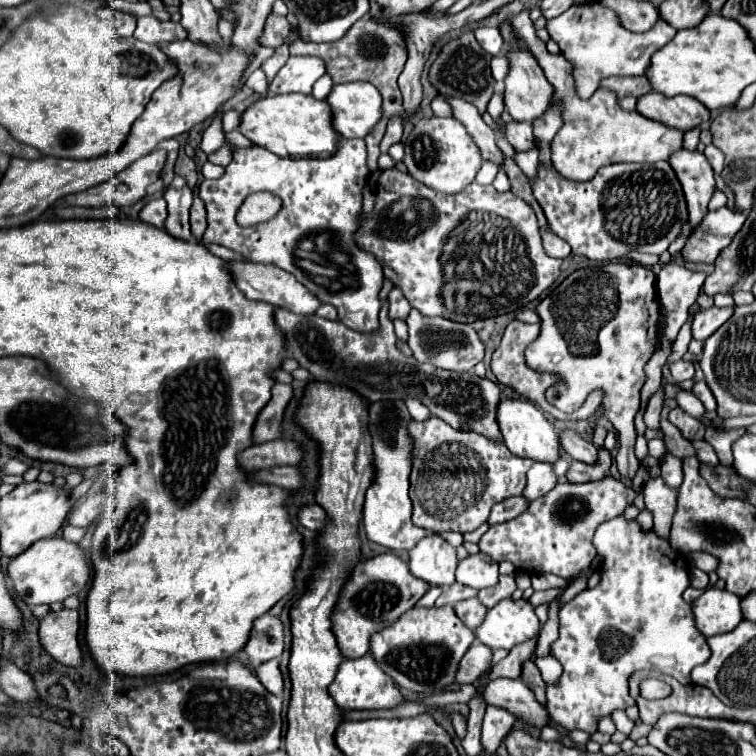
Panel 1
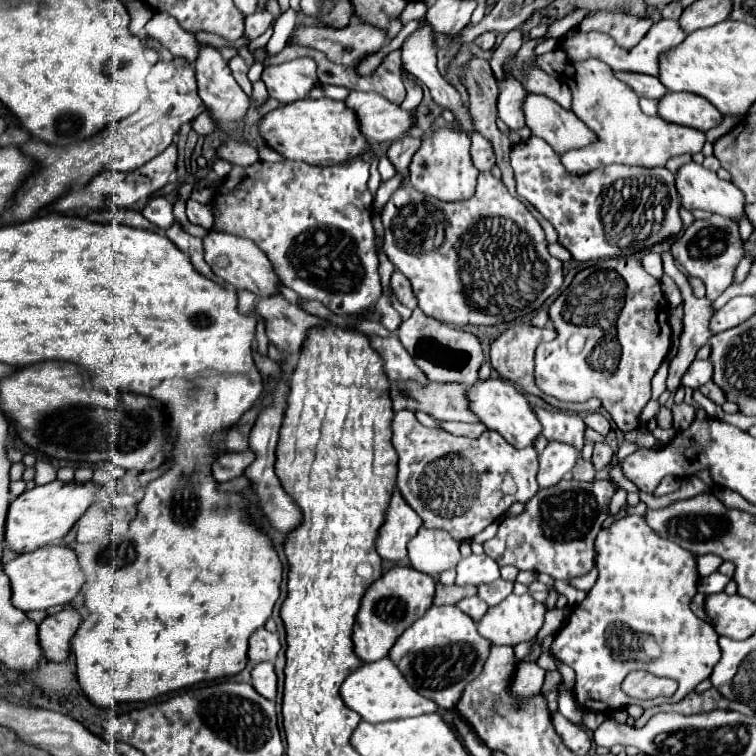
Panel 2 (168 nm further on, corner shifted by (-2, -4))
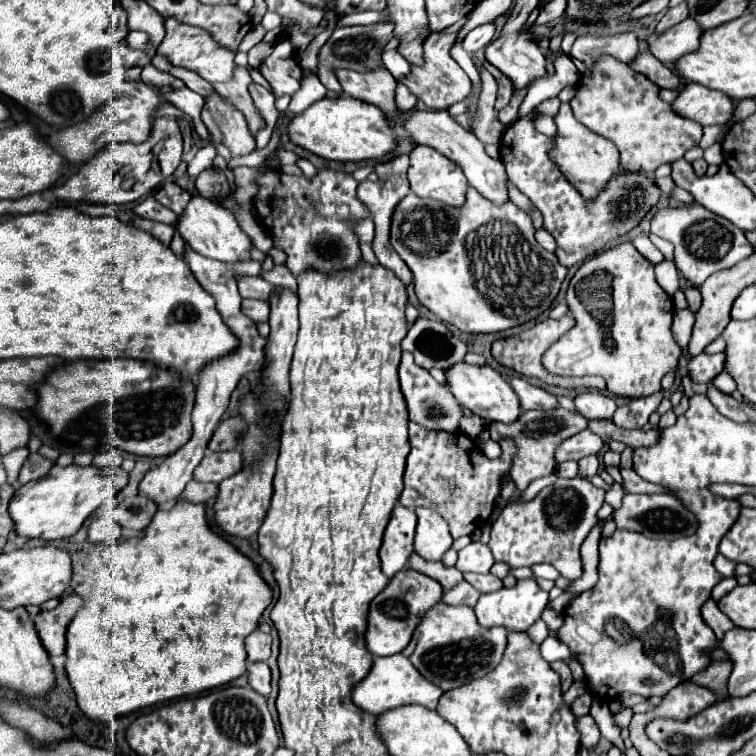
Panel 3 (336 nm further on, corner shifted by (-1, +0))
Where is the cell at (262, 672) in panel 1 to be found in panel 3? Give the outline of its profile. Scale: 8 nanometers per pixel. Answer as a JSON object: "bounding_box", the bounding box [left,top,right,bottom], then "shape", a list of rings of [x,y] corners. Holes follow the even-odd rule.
{"bounding_box":[248,663,270,697],"shape":[[[252,663],[248,667],[248,683],[254,691],[268,697],[270,693],[270,669],[266,663]]]}

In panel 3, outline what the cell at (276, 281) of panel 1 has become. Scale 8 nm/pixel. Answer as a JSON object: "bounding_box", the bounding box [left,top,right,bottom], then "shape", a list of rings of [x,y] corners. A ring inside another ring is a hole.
{"bounding_box":[176,195,252,261],"shape":[[[200,195],[192,197],[184,215],[180,215],[176,223],[176,229],[182,233],[184,241],[202,257],[218,261],[250,261],[250,249],[252,249],[250,237],[240,229],[240,225],[236,223],[234,215],[228,209],[216,205],[206,197]]]}

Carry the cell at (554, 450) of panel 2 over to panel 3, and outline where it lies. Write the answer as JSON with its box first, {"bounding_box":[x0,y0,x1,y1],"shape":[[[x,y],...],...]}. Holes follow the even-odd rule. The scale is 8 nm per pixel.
{"bounding_box":[554,429,602,463],"shape":[[[584,429],[582,433],[562,441],[556,451],[554,451],[554,459],[556,463],[564,463],[564,461],[578,461],[586,455],[596,455],[602,449],[602,439],[598,439],[598,435],[594,435],[592,431]]]}

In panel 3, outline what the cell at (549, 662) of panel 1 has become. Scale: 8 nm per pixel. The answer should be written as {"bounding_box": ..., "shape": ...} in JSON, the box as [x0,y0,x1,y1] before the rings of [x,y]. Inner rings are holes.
{"bounding_box":[576,715,600,749],"shape":[[[582,715],[582,717],[576,717],[576,727],[578,727],[578,733],[580,733],[580,741],[586,749],[594,747],[600,739],[600,731],[594,723],[594,719],[590,715]]]}

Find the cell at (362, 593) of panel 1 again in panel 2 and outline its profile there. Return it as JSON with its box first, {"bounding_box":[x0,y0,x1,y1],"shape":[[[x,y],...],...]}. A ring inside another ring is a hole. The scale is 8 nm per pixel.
{"bounding_box":[353,567,435,663],"shape":[[[413,567],[389,569],[379,581],[375,581],[367,589],[361,601],[361,609],[353,627],[353,643],[357,657],[361,657],[361,661],[365,663],[387,657],[397,637],[433,605],[433,597],[435,581],[429,575],[419,573]]]}

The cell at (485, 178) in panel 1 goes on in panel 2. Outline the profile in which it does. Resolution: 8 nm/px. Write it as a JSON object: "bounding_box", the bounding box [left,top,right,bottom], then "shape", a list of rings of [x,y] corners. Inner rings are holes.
{"bounding_box":[471,131,495,171],"shape":[[[475,131],[471,137],[471,159],[479,171],[489,171],[495,165],[493,147],[479,131]]]}

